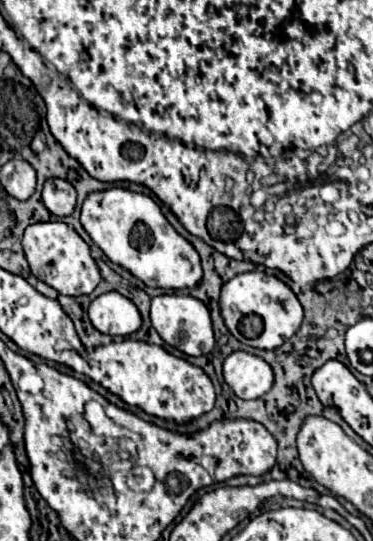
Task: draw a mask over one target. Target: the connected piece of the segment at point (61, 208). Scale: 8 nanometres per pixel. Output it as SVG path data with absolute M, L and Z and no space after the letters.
M51 178L51 180L45 180L41 198L51 214L63 218L63 216L69 216L73 212L77 194L75 194L75 188L67 180Z

